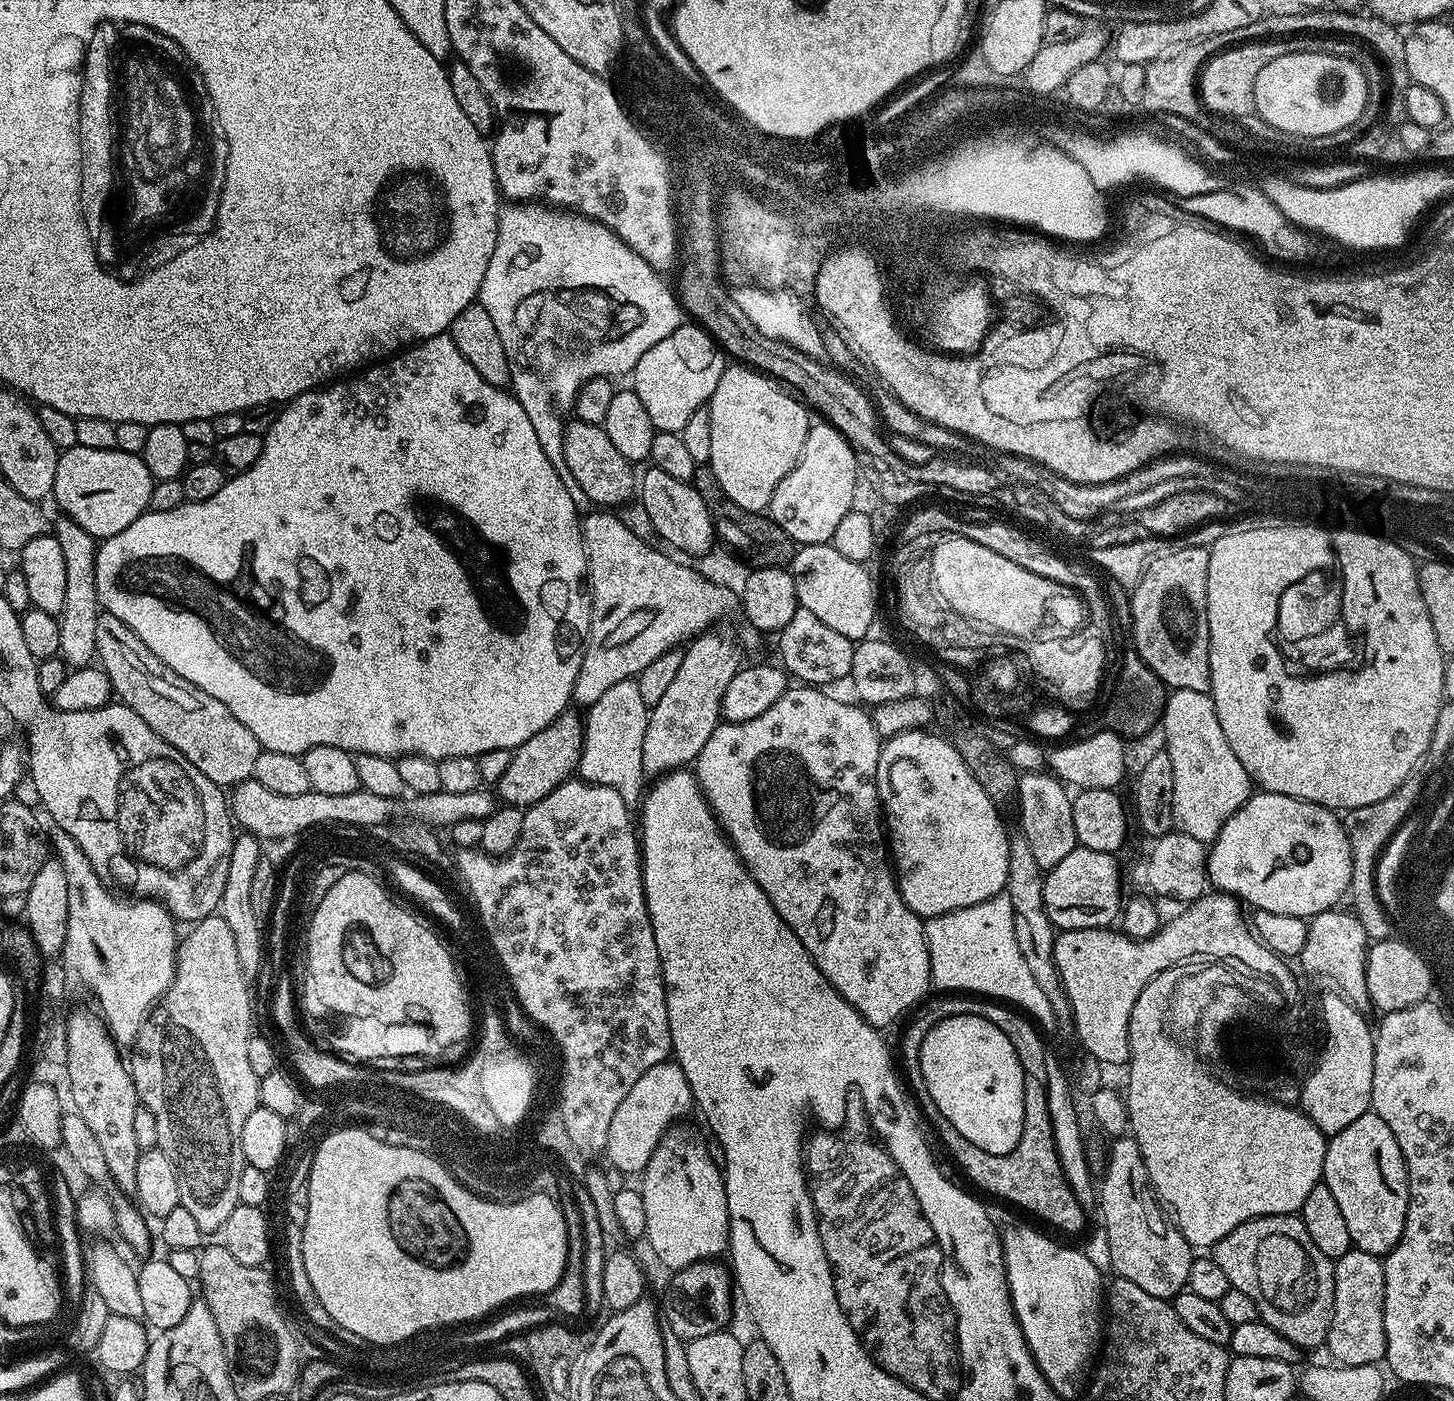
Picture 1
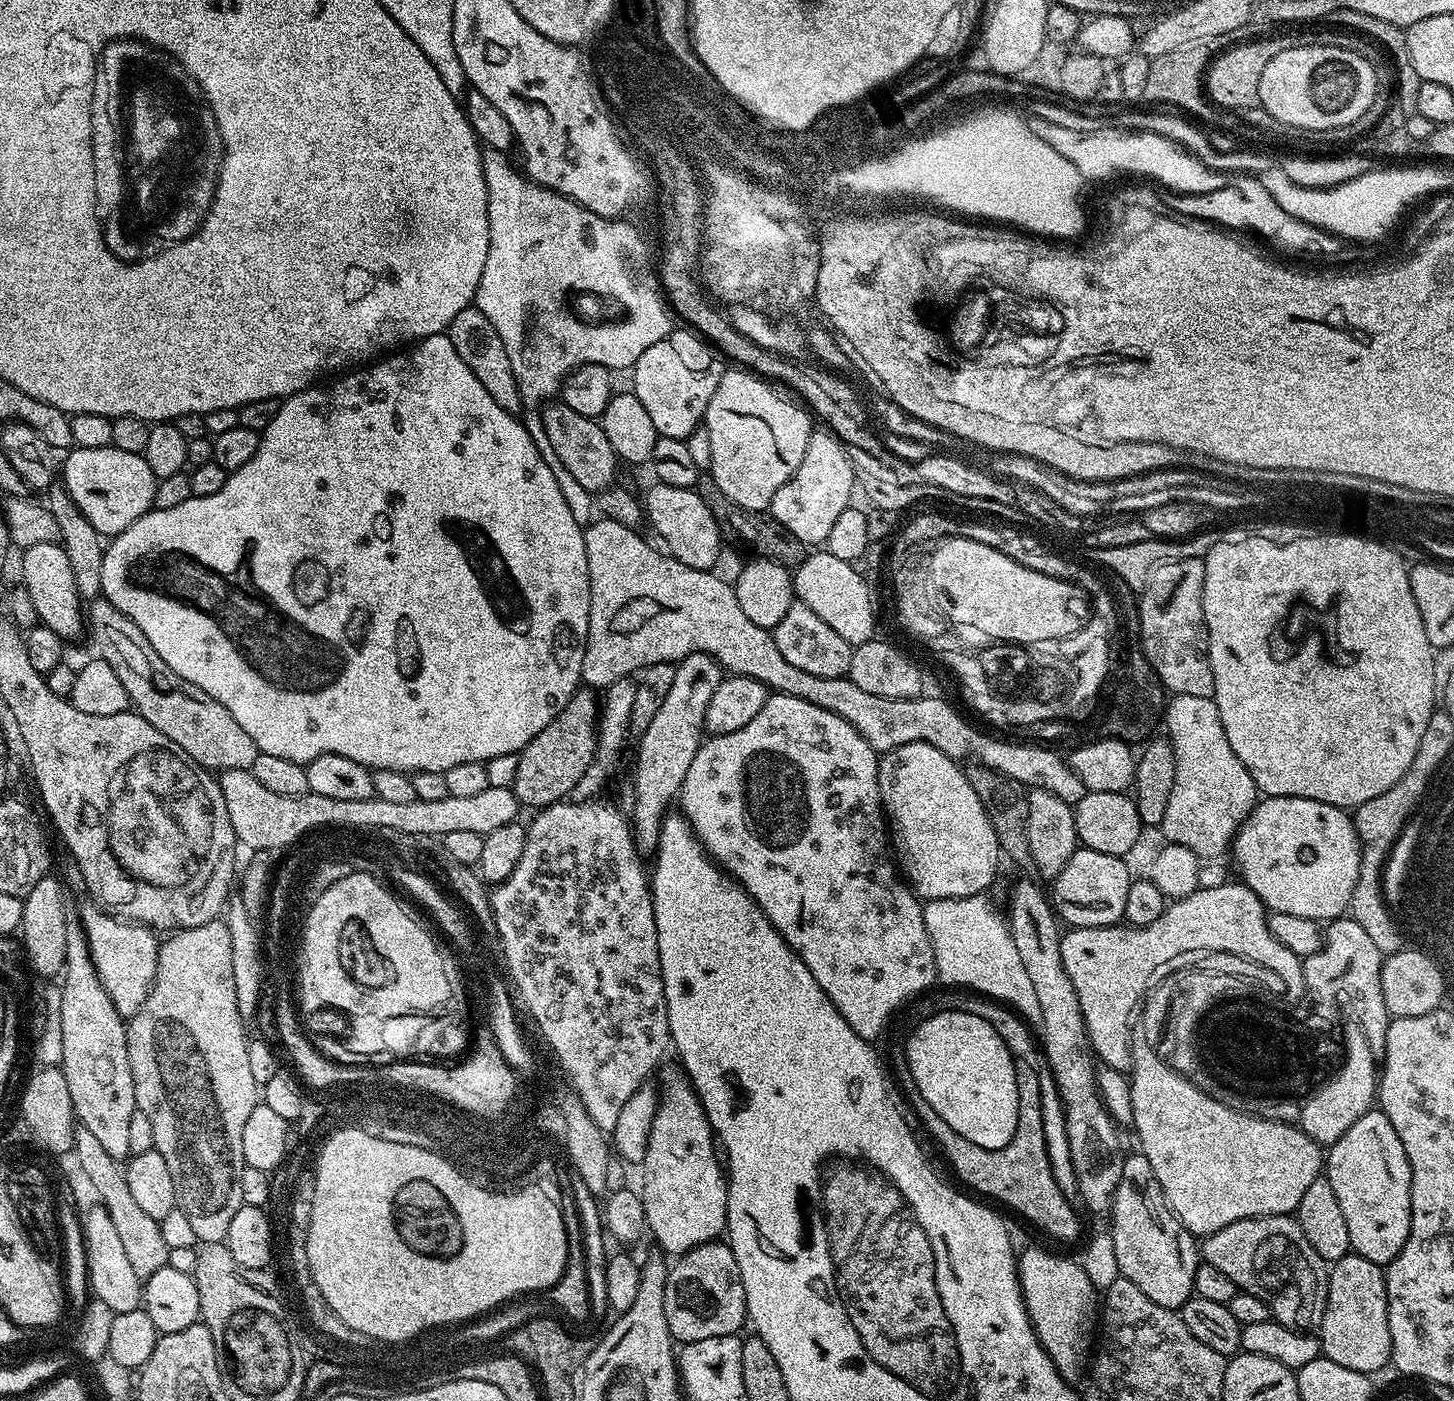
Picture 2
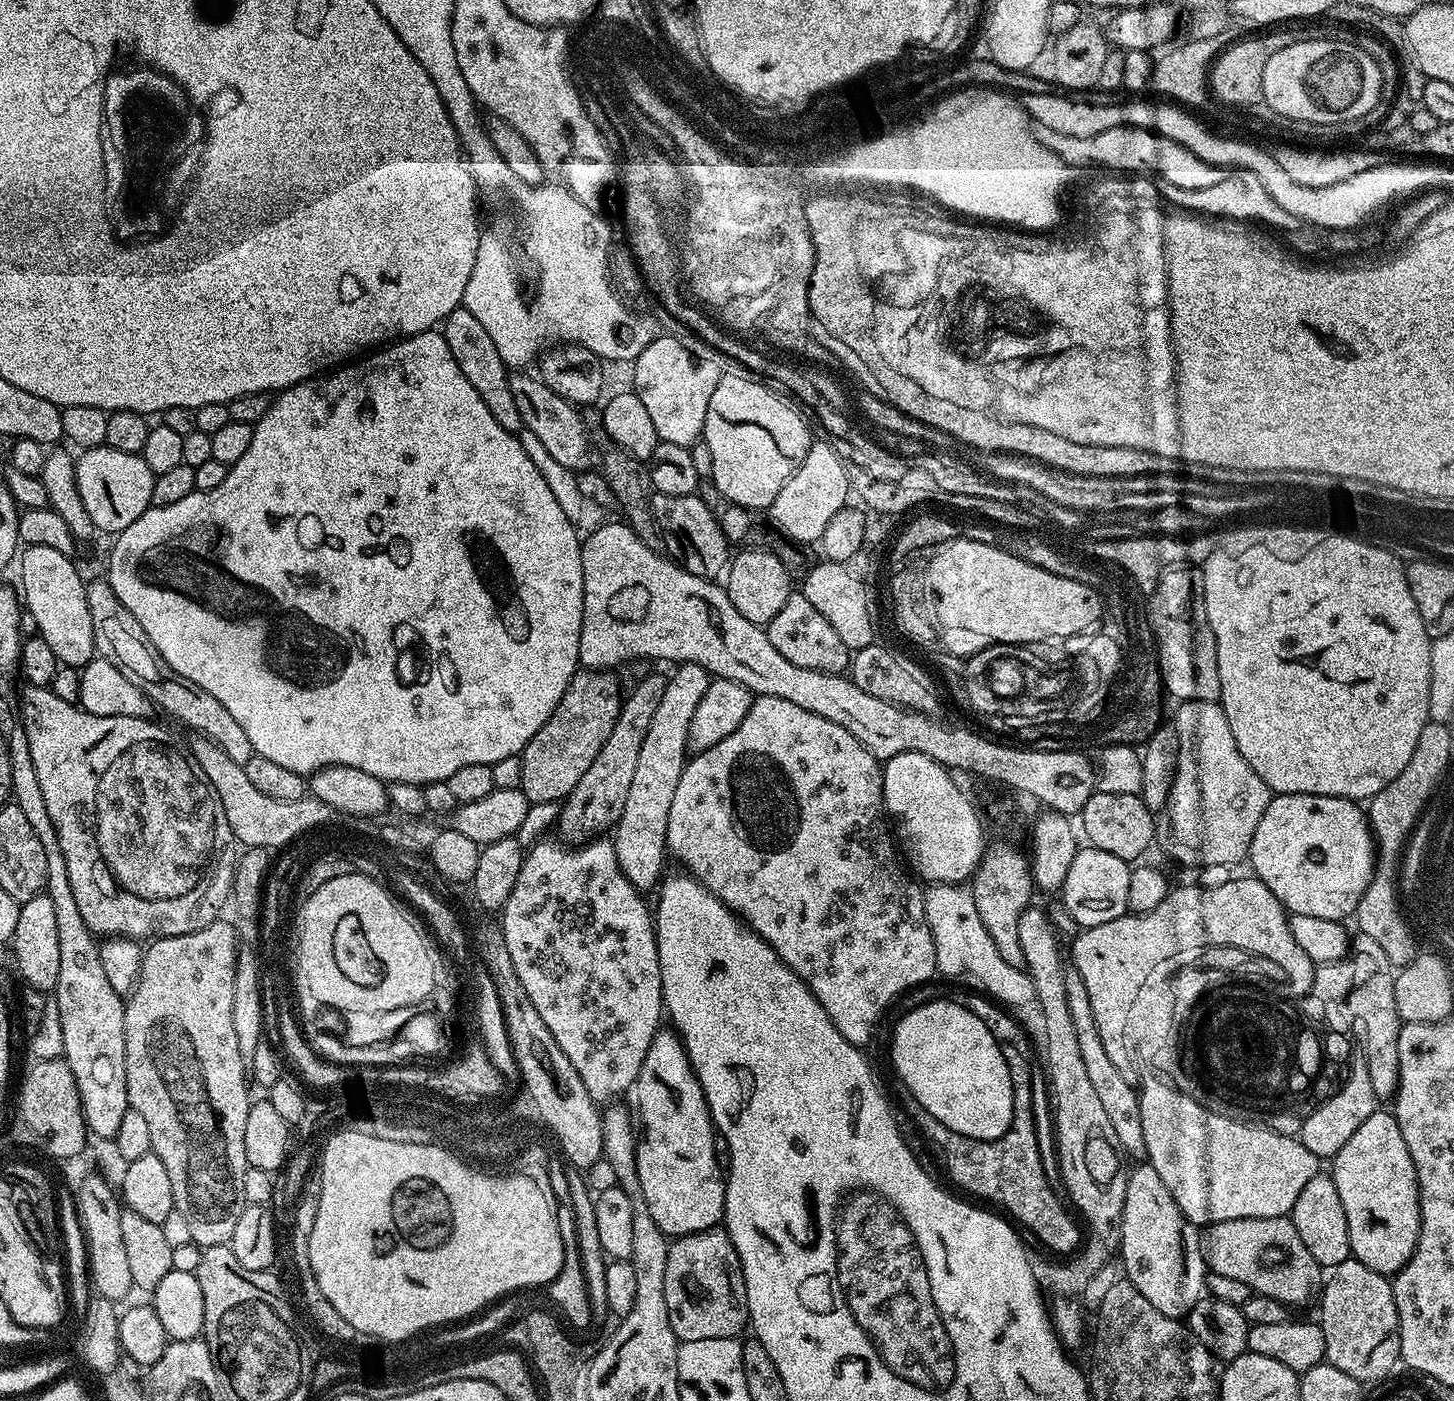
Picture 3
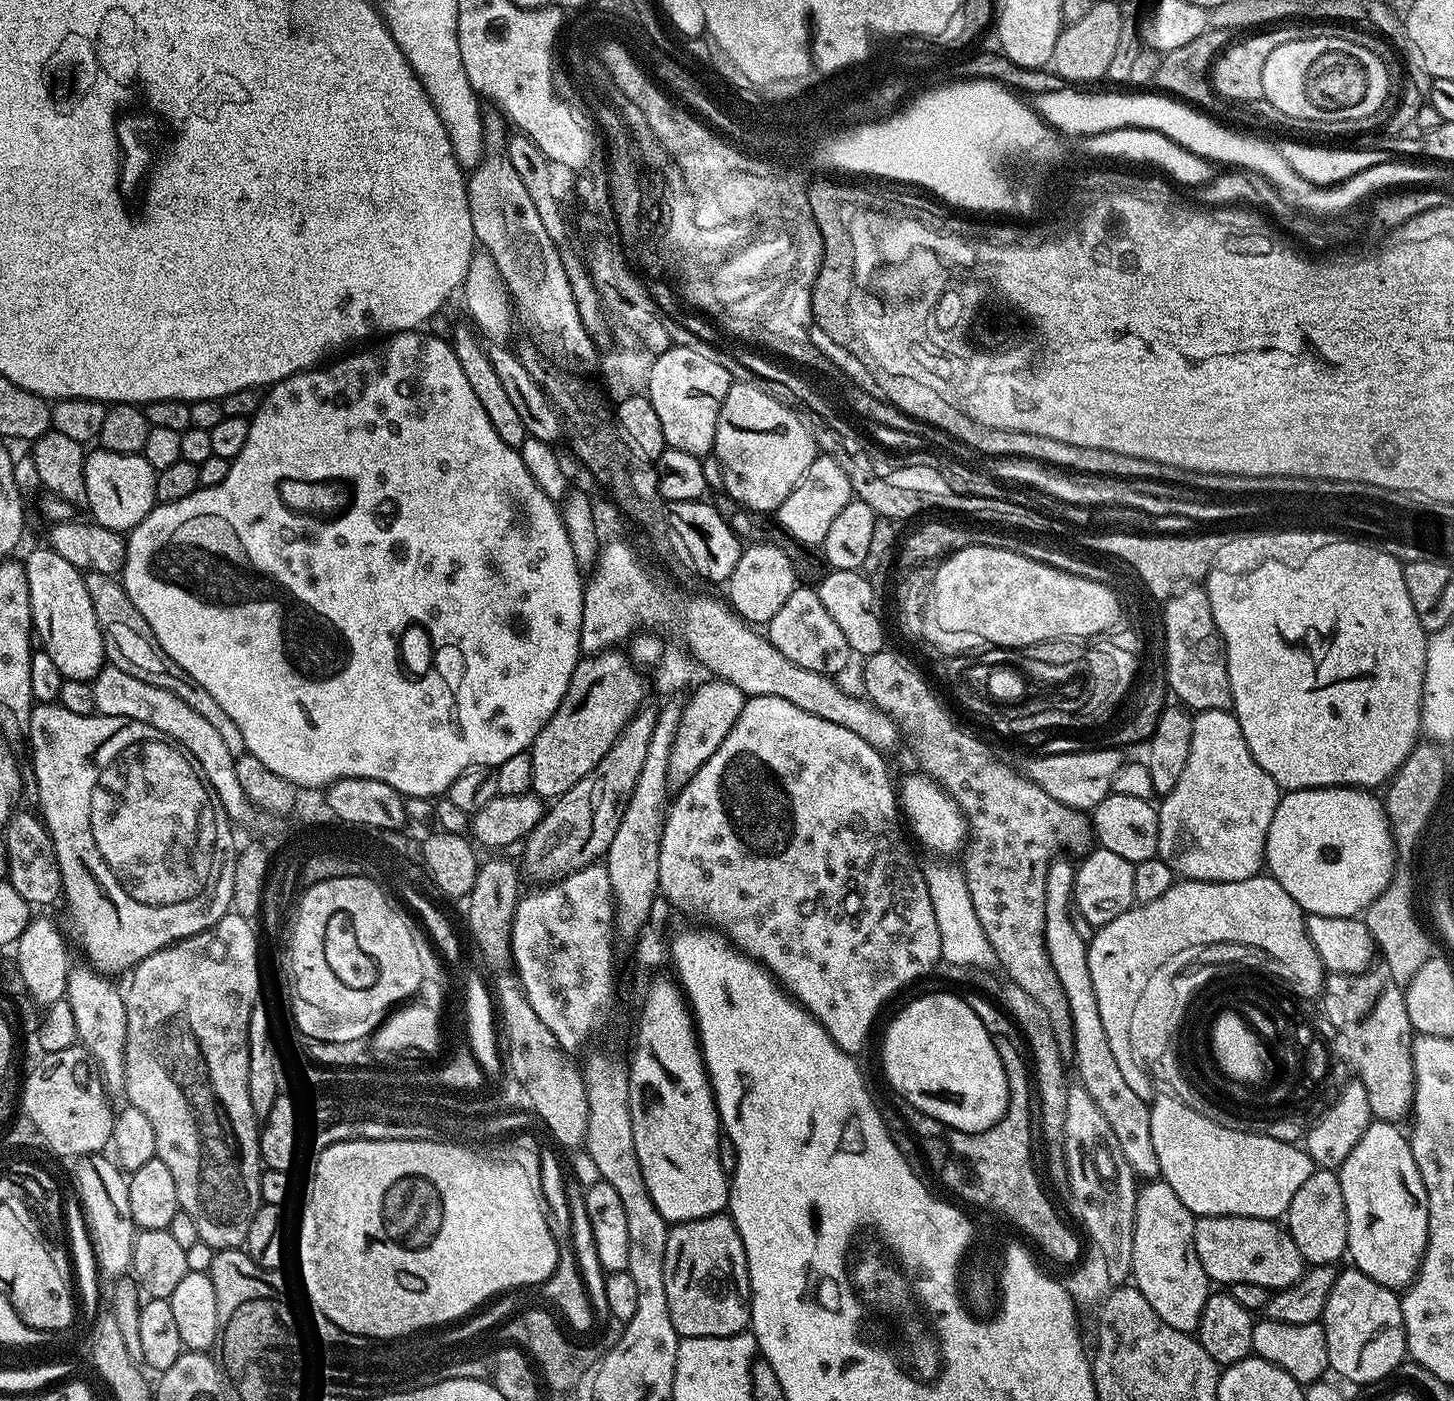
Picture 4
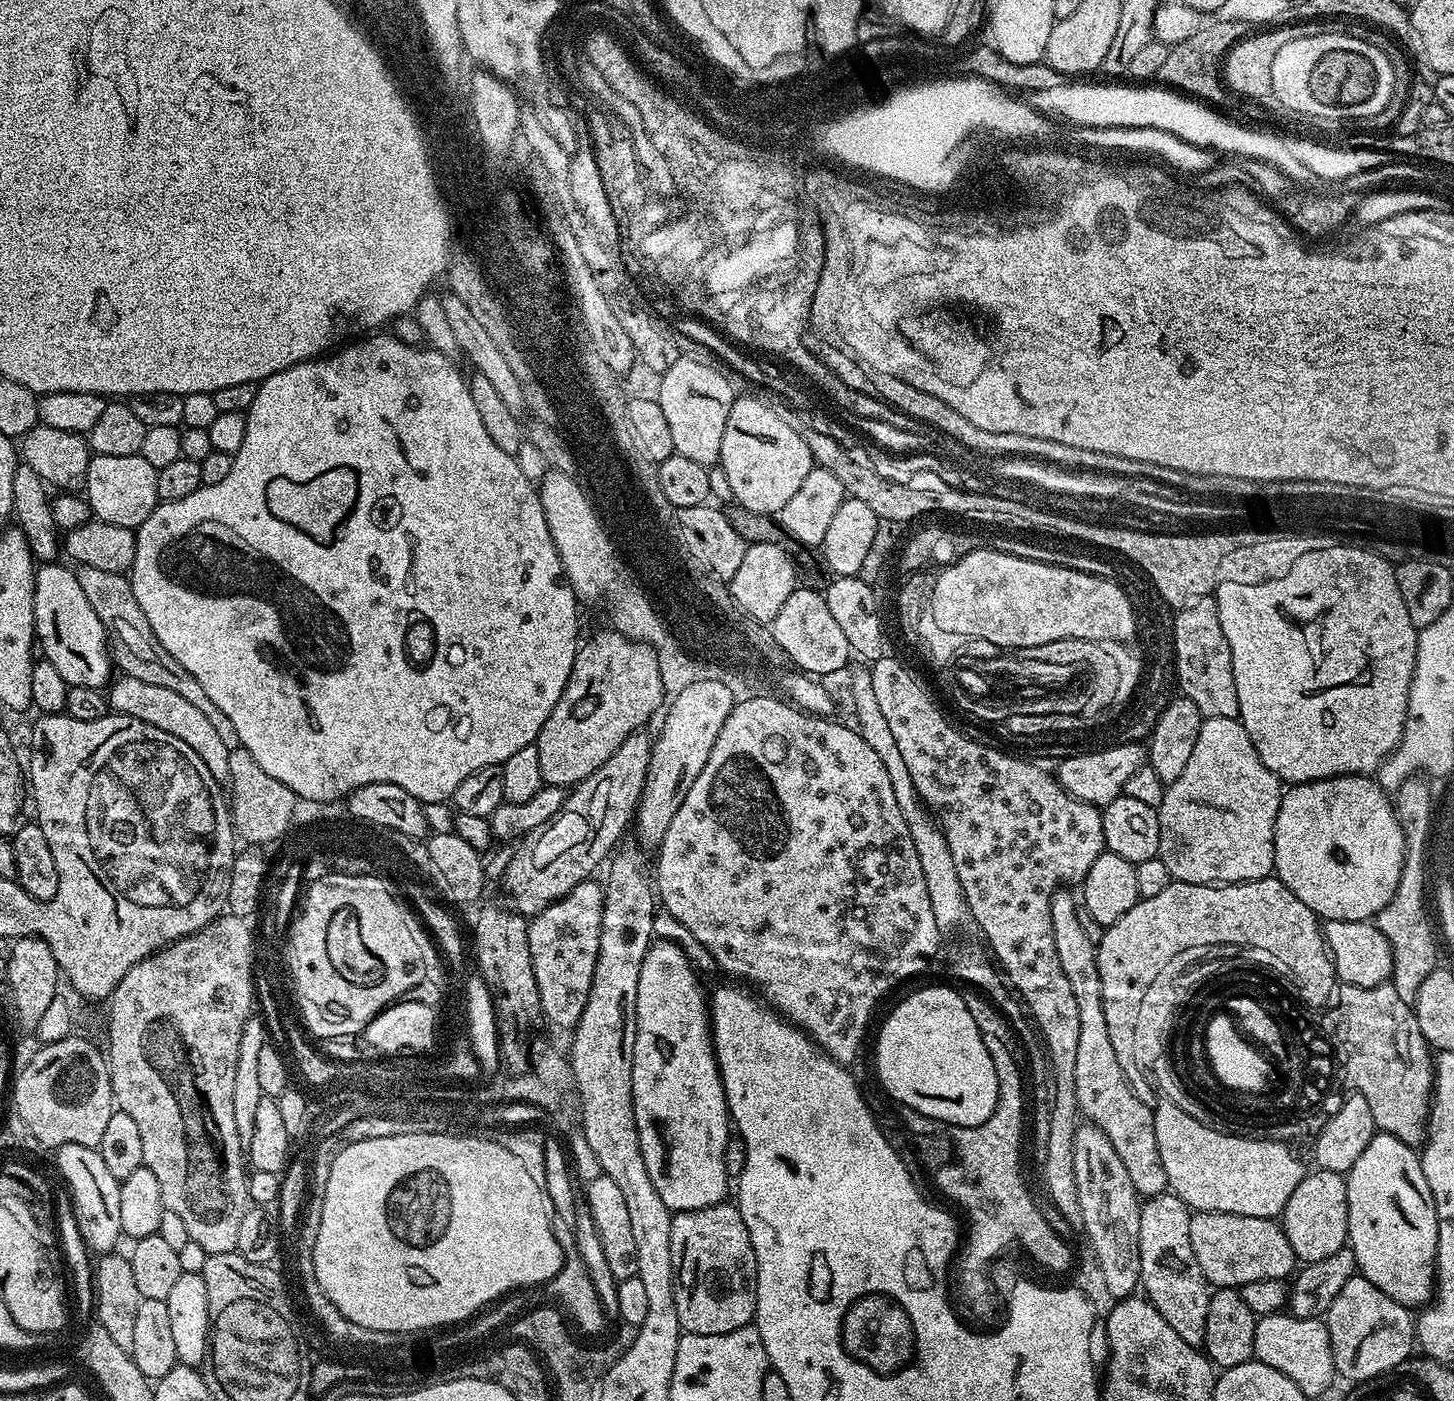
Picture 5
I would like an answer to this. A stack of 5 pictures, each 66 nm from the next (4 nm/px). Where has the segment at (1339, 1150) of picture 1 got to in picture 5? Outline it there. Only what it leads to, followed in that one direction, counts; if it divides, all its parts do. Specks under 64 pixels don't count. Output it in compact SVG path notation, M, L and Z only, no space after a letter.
M1377 1131L1370 1142L1370 1146L1366 1146L1366 1150L1362 1150L1362 1155L1358 1158L1358 1162L1354 1162L1354 1166L1346 1174L1346 1179L1348 1182L1348 1244L1356 1259L1356 1267L1359 1275L1366 1277L1370 1282L1374 1282L1374 1286L1378 1286L1378 1290L1382 1290L1382 1294L1394 1298L1394 1302L1403 1304L1409 1310L1416 1310L1421 1306L1427 1305L1433 1299L1436 1286L1438 1214L1434 1210L1434 1198L1430 1194L1430 1185L1426 1182L1426 1174L1422 1174L1422 1166L1420 1165L1417 1149L1413 1145L1402 1142L1390 1134Z

